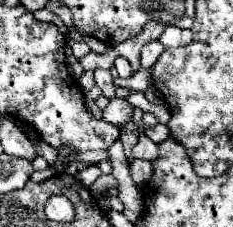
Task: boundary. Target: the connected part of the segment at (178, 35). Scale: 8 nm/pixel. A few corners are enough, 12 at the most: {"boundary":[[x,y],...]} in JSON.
{"boundary":[[168,26],[159,37],[165,48],[185,46],[192,31]]}

